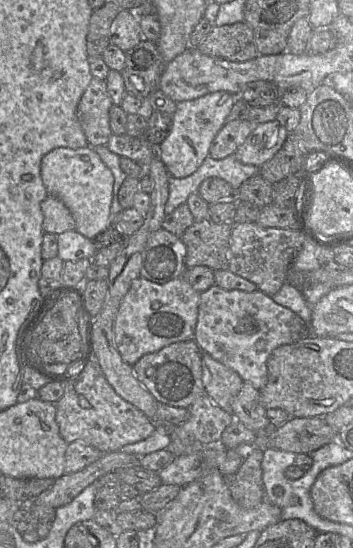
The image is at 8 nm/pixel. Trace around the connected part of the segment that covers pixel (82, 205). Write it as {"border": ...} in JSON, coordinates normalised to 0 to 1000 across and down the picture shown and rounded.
{"border":[[[261,268],[153,270],[119,288],[113,314],[136,354],[176,367],[204,391],[221,425],[263,436],[314,411],[323,323]]]}

